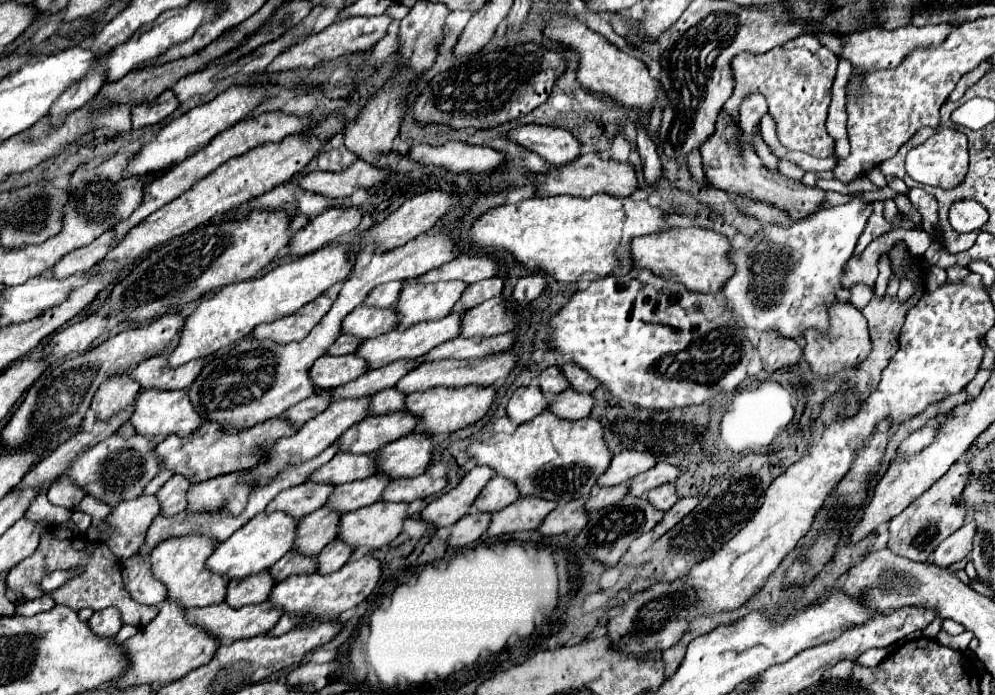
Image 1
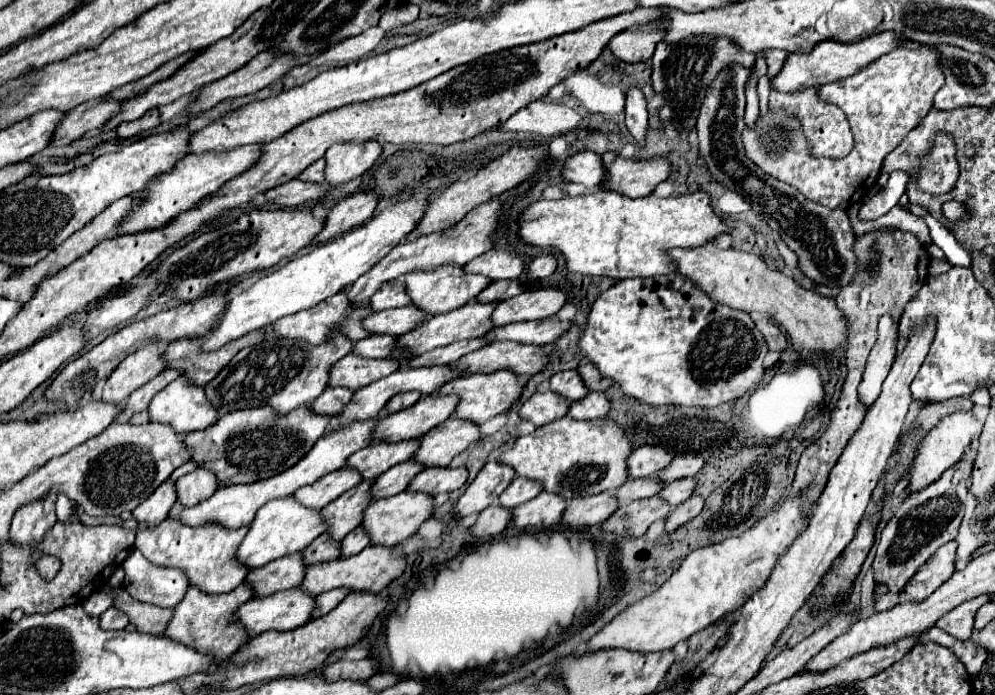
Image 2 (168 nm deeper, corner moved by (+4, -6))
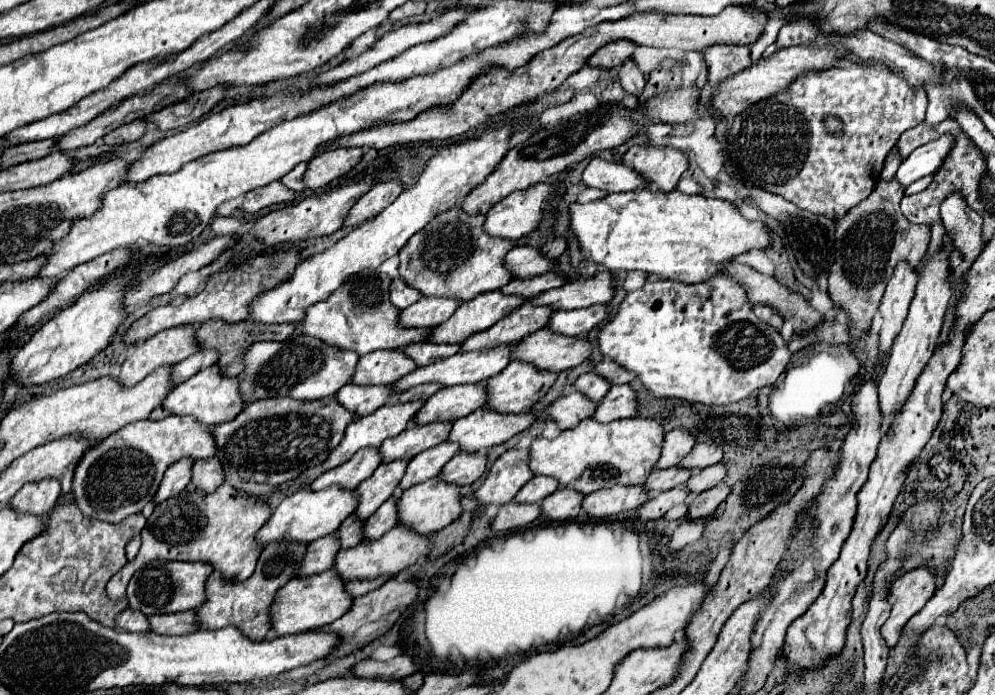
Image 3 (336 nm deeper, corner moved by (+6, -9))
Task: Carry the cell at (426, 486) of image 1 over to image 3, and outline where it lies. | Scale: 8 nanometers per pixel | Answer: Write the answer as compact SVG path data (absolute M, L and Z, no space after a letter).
M458 452L440 472L438 478L454 482L458 486L474 484L486 470L488 456L486 452Z

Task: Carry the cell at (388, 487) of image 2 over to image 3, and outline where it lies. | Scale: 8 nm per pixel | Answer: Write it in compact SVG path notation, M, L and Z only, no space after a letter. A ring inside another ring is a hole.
M444 440L438 446L428 448L422 454L416 454L416 458L406 468L406 474L404 474L402 482L400 482L400 488L406 490L406 488L410 488L414 484L436 478L442 472L442 468L446 466L446 462L452 456L458 454L458 450L460 450L460 446L456 442ZM432 474L436 474L436 476L432 476Z

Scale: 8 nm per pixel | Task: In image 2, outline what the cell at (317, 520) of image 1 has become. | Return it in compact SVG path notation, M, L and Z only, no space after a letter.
M360 481L360 485L346 491L320 511L326 523L326 533L330 535L332 541L342 541L352 529L360 525L362 511L370 503L368 499L370 485L372 481Z

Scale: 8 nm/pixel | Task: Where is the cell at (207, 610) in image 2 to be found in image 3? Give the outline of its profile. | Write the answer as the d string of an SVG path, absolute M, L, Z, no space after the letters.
M270 542L266 550L262 550L258 558L256 572L244 582L228 582L222 578L220 572L214 572L206 582L208 602L200 606L198 622L206 630L216 630L218 626L242 626L242 632L254 642L260 642L270 632L270 606L274 604L276 592L298 574L298 564L306 554L306 542Z

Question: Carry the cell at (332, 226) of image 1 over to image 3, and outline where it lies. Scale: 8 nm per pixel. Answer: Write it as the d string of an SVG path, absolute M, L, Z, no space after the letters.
M388 180L388 182L378 182L368 194L364 194L358 204L350 210L344 226L358 226L370 218L374 218L378 212L382 212L386 206L390 206L400 192L404 190L402 182L398 180Z

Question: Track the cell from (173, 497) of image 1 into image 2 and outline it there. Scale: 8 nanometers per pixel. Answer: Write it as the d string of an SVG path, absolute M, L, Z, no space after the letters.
M194 469L176 481L176 499L184 507L194 507L206 501L218 489L216 477L204 469Z

